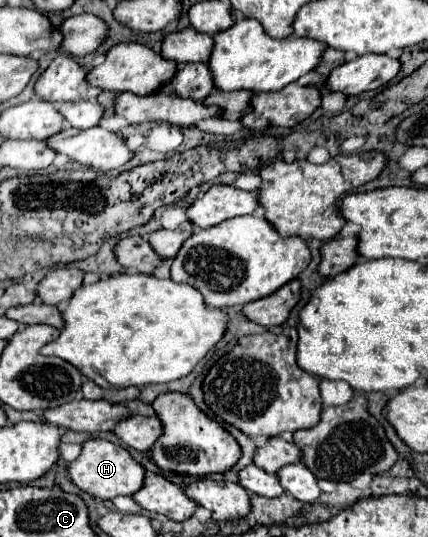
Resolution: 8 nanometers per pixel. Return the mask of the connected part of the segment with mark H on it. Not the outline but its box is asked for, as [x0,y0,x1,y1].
[69,438,145,500]

